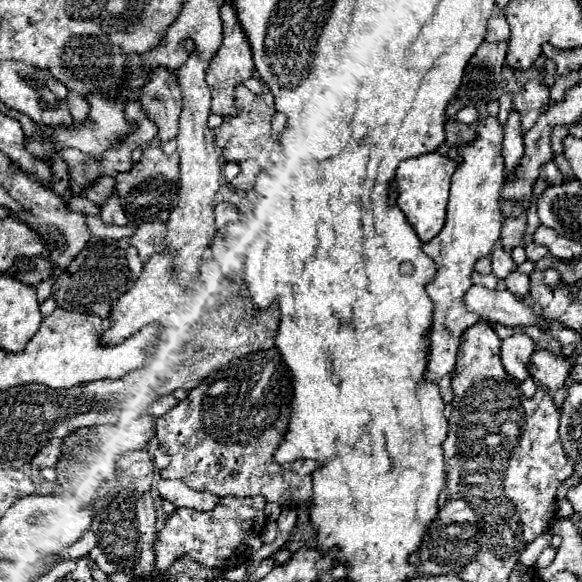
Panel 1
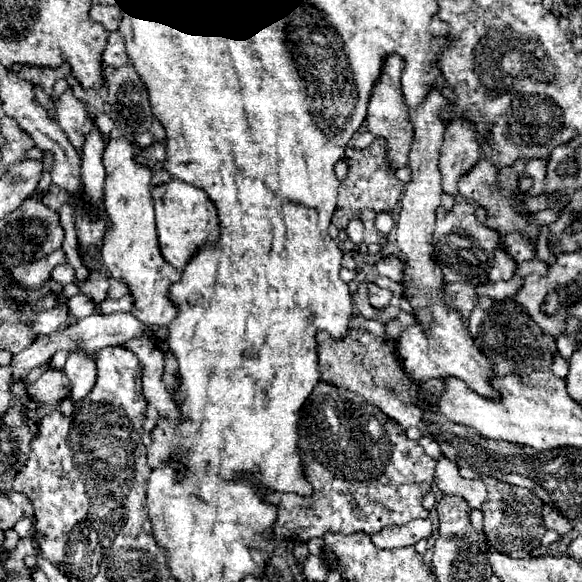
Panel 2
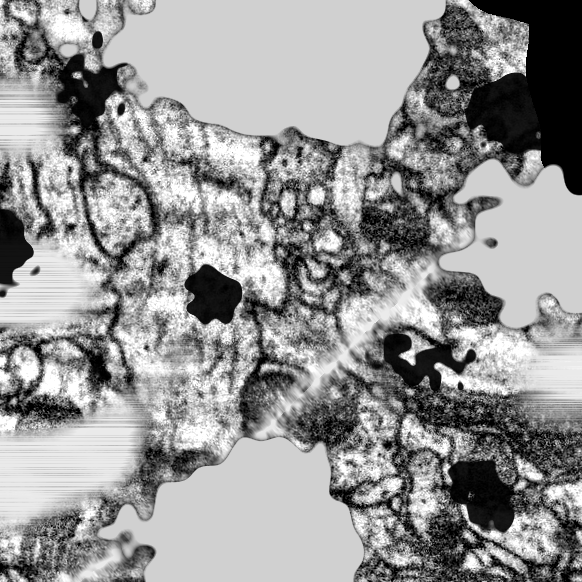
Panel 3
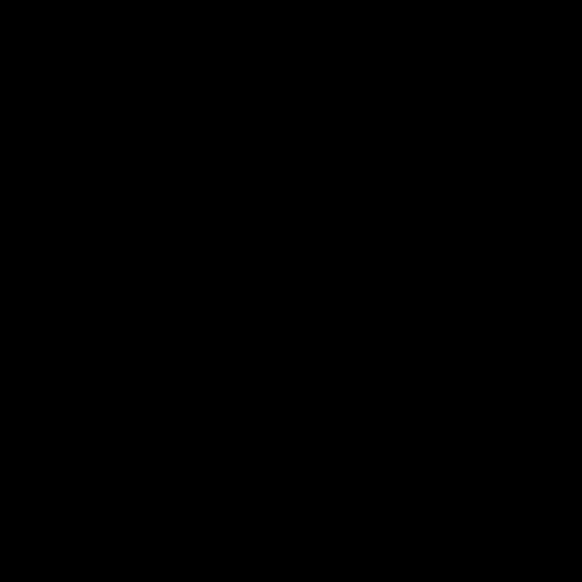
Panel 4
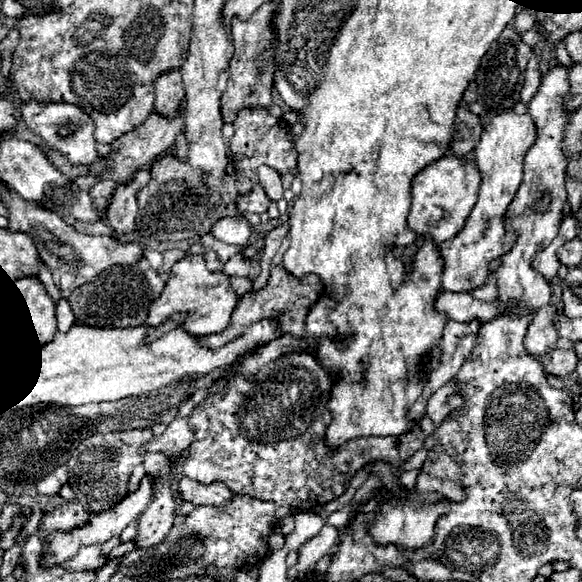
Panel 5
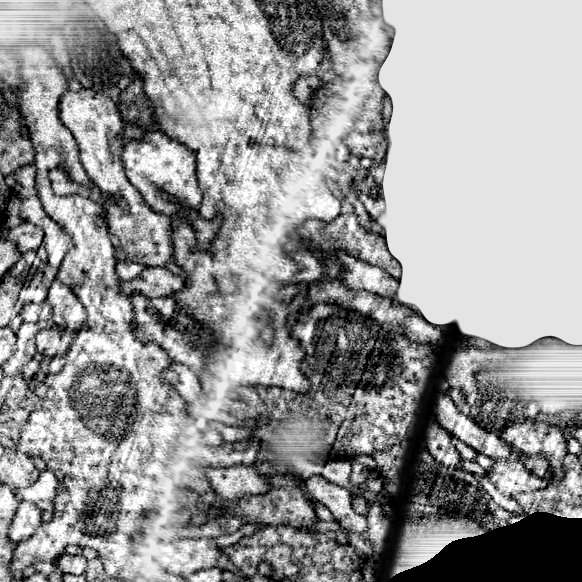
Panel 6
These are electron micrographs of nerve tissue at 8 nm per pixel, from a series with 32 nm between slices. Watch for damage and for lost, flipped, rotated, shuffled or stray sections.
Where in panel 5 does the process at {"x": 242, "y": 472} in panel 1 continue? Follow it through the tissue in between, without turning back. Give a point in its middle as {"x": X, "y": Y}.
{"x": 265, "y": 438}

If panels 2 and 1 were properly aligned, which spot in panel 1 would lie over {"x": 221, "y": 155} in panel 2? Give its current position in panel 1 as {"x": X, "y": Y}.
{"x": 385, "y": 125}

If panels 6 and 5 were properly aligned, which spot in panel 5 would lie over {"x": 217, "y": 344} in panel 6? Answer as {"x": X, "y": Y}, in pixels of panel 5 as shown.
{"x": 407, "y": 369}

